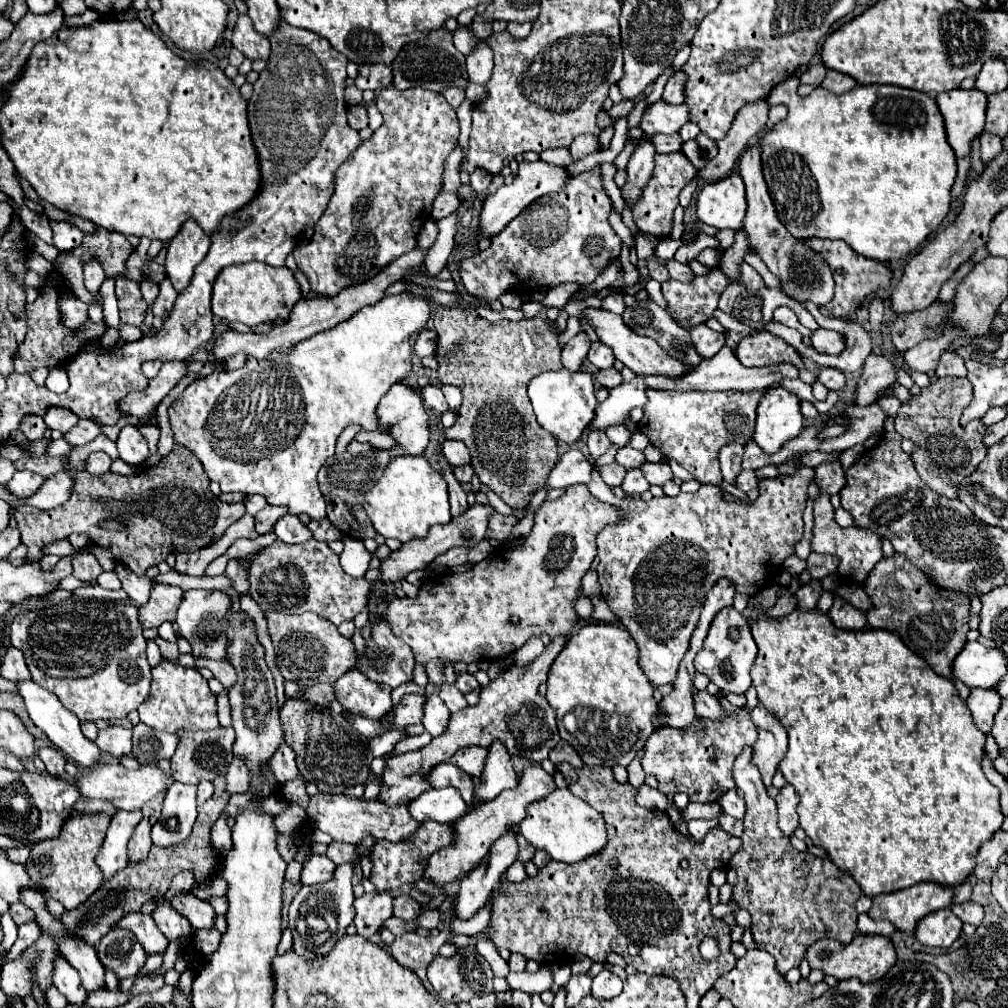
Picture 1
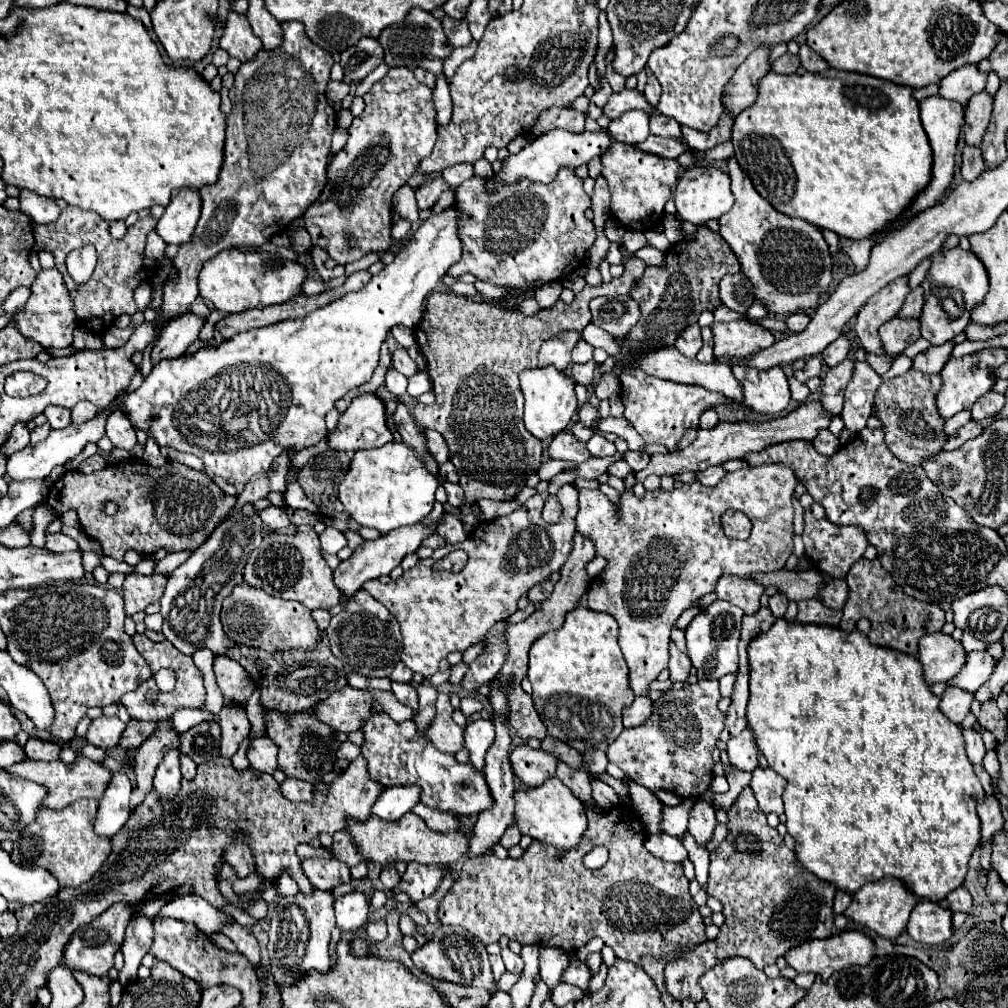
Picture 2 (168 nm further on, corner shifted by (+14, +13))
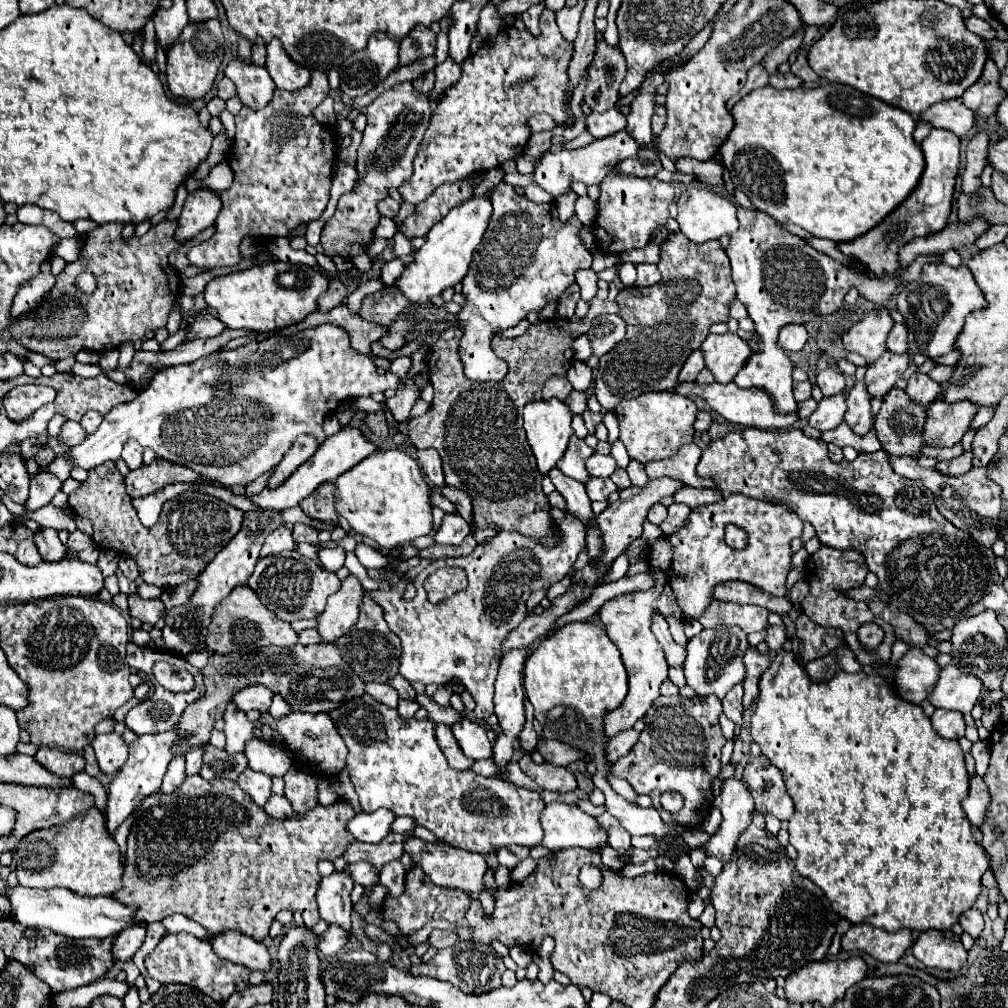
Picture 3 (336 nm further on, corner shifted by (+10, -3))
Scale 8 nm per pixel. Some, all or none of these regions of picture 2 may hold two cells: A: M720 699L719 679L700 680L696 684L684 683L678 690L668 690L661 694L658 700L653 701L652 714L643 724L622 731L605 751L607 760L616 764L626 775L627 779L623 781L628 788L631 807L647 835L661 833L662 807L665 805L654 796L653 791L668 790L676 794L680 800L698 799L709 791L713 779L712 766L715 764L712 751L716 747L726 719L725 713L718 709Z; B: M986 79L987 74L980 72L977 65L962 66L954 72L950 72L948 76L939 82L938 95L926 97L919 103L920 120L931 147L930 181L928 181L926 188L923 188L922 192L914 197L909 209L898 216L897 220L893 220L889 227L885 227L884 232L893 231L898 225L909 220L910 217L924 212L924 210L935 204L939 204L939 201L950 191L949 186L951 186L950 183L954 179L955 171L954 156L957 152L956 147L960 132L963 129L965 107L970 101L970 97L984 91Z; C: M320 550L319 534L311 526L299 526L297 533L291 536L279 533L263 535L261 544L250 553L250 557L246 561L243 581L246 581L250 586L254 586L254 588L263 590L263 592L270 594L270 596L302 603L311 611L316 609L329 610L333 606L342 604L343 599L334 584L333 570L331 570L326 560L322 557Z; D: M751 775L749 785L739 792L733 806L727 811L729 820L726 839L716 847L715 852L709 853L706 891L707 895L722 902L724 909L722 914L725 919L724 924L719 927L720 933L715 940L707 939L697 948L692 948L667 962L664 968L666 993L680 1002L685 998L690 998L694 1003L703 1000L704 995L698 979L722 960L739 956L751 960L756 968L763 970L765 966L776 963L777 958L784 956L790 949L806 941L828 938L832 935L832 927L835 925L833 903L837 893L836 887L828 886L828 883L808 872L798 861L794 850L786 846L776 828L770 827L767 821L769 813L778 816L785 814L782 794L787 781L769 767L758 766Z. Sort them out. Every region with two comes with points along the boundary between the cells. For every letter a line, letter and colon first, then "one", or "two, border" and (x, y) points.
A: two, border (627, 779), (633, 779), (652, 791)
B: two, border (938, 95), (958, 101), (964, 107)
C: one
D: two, border (749, 784), (758, 807), (766, 815)

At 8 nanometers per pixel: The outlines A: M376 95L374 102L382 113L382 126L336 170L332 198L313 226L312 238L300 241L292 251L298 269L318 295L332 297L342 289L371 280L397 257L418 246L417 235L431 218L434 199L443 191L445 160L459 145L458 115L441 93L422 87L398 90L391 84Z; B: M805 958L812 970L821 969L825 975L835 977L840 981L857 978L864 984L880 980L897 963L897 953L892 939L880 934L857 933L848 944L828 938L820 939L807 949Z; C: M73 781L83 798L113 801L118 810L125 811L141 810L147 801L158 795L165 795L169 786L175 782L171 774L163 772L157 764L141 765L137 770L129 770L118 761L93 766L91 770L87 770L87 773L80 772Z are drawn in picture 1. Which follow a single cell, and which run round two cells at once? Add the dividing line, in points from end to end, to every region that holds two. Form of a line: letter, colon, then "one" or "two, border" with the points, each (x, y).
A: one
B: one
C: one

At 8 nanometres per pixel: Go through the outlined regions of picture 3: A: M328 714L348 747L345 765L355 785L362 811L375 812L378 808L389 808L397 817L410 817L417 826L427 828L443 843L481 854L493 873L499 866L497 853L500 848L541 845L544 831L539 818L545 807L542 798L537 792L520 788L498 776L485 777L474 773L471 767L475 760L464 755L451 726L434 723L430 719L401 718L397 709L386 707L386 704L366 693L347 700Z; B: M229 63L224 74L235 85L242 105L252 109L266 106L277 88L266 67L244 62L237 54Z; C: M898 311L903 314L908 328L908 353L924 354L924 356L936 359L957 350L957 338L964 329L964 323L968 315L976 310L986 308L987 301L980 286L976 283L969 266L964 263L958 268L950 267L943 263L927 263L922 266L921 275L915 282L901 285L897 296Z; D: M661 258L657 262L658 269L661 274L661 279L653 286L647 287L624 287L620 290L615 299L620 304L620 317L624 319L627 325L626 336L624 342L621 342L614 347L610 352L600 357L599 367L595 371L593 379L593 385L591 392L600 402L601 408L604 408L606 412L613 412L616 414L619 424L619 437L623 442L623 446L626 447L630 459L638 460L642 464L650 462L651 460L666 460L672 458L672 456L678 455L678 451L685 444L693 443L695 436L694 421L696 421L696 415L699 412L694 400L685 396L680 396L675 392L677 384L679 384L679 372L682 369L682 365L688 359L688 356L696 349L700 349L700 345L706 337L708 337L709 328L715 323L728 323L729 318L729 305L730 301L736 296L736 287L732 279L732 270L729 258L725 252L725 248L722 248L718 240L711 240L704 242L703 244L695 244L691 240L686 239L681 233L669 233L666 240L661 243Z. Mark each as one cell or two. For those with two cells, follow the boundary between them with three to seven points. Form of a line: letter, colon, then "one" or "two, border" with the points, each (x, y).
A: two, border (435, 723), (435, 740), (447, 763), (455, 769), (470, 769)
B: one
C: one
D: two, border (674, 391), (652, 390), (645, 391), (636, 397), (624, 398), (615, 407), (613, 412)

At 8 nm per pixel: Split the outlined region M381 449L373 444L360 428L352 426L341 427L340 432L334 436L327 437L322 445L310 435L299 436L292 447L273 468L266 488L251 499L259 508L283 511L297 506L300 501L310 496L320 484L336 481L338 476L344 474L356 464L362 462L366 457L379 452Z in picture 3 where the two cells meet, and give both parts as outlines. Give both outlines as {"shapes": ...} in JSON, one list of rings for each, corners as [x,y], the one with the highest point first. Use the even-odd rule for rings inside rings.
{"shapes":[[[[352,426],[341,427],[340,432],[334,436],[327,437],[322,445],[314,453],[312,458],[302,464],[292,476],[285,480],[278,488],[264,489],[260,494],[256,494],[251,499],[259,508],[271,509],[275,511],[283,511],[293,506],[297,506],[300,501],[310,496],[320,484],[324,482],[336,481],[338,476],[344,474],[350,468],[354,468],[356,464],[362,462],[366,457],[379,452],[381,449],[373,444],[360,428]]],[[[310,435],[299,436],[299,439],[294,441],[292,447],[280,461],[280,464],[273,468],[268,484],[265,489],[278,488],[287,480],[302,464],[305,464],[308,459],[314,456],[318,449],[318,441]]]]}

